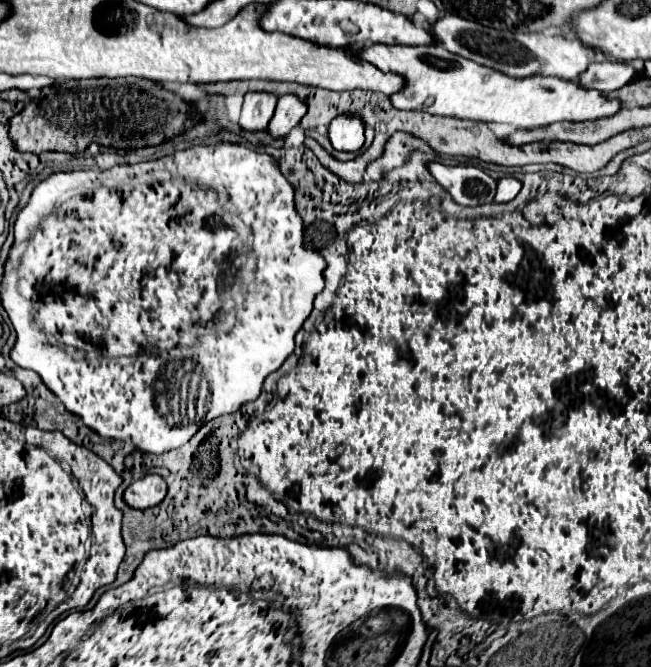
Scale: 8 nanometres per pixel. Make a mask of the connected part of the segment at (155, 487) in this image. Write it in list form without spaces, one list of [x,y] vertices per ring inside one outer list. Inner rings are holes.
[[[146,475],[134,481],[124,491],[124,501],[132,509],[148,509],[158,505],[166,497],[166,481],[160,475]]]

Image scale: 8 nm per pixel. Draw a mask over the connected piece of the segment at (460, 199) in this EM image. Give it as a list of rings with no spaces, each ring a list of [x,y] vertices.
[[[432,163],[430,173],[458,205],[474,207],[494,201],[496,181],[474,165]]]

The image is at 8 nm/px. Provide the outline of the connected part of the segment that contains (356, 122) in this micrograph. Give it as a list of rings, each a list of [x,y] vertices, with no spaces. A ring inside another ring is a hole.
[[[338,115],[328,129],[330,143],[336,151],[360,151],[364,145],[364,123],[358,117]]]

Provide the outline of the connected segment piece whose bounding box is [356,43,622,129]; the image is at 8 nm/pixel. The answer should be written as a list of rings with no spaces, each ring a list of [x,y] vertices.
[[[370,45],[356,53],[358,59],[372,63],[380,71],[392,71],[404,77],[404,87],[390,95],[396,109],[426,111],[432,115],[448,115],[470,121],[508,123],[516,129],[546,127],[556,121],[590,121],[614,115],[622,103],[606,99],[600,91],[586,91],[574,81],[552,77],[512,79],[492,71],[490,67],[472,63],[470,59],[452,55],[432,45]]]

